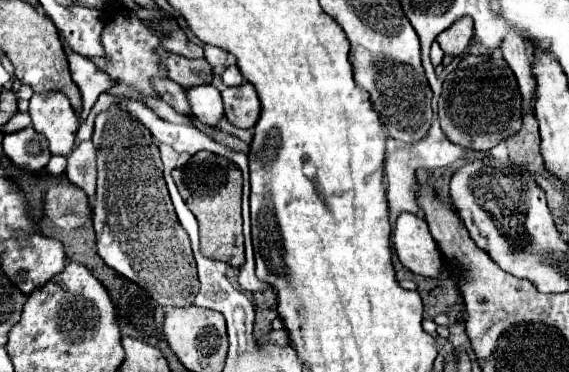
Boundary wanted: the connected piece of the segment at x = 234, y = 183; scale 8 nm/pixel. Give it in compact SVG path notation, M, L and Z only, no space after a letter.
M198 151L184 167L172 171L180 195L188 203L190 211L200 223L200 251L216 261L224 261L232 267L244 265L244 237L242 237L242 173L226 157L210 151Z

